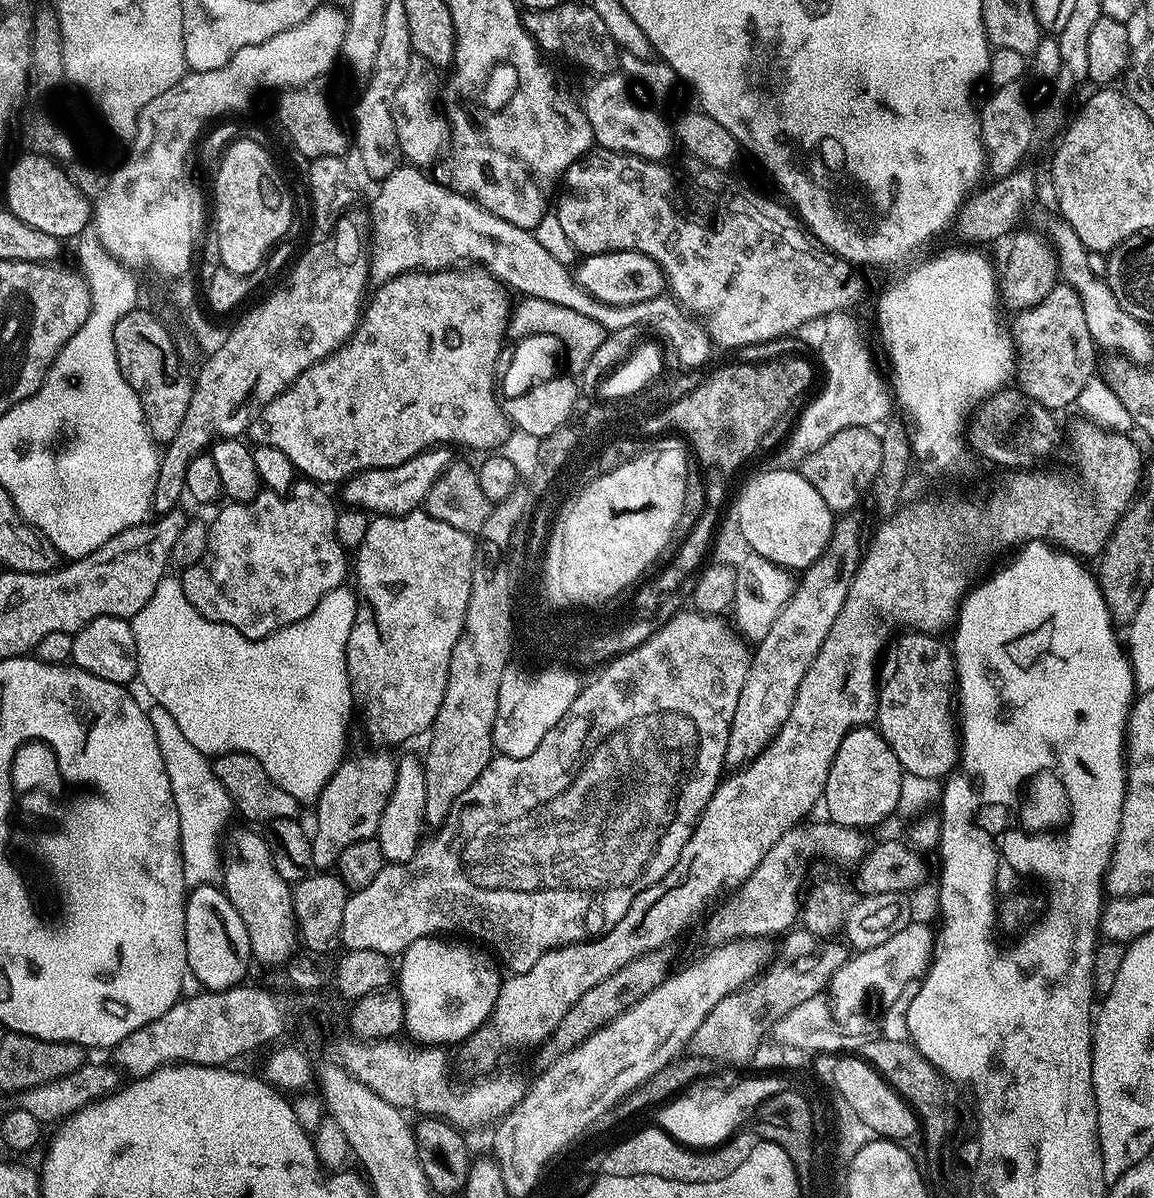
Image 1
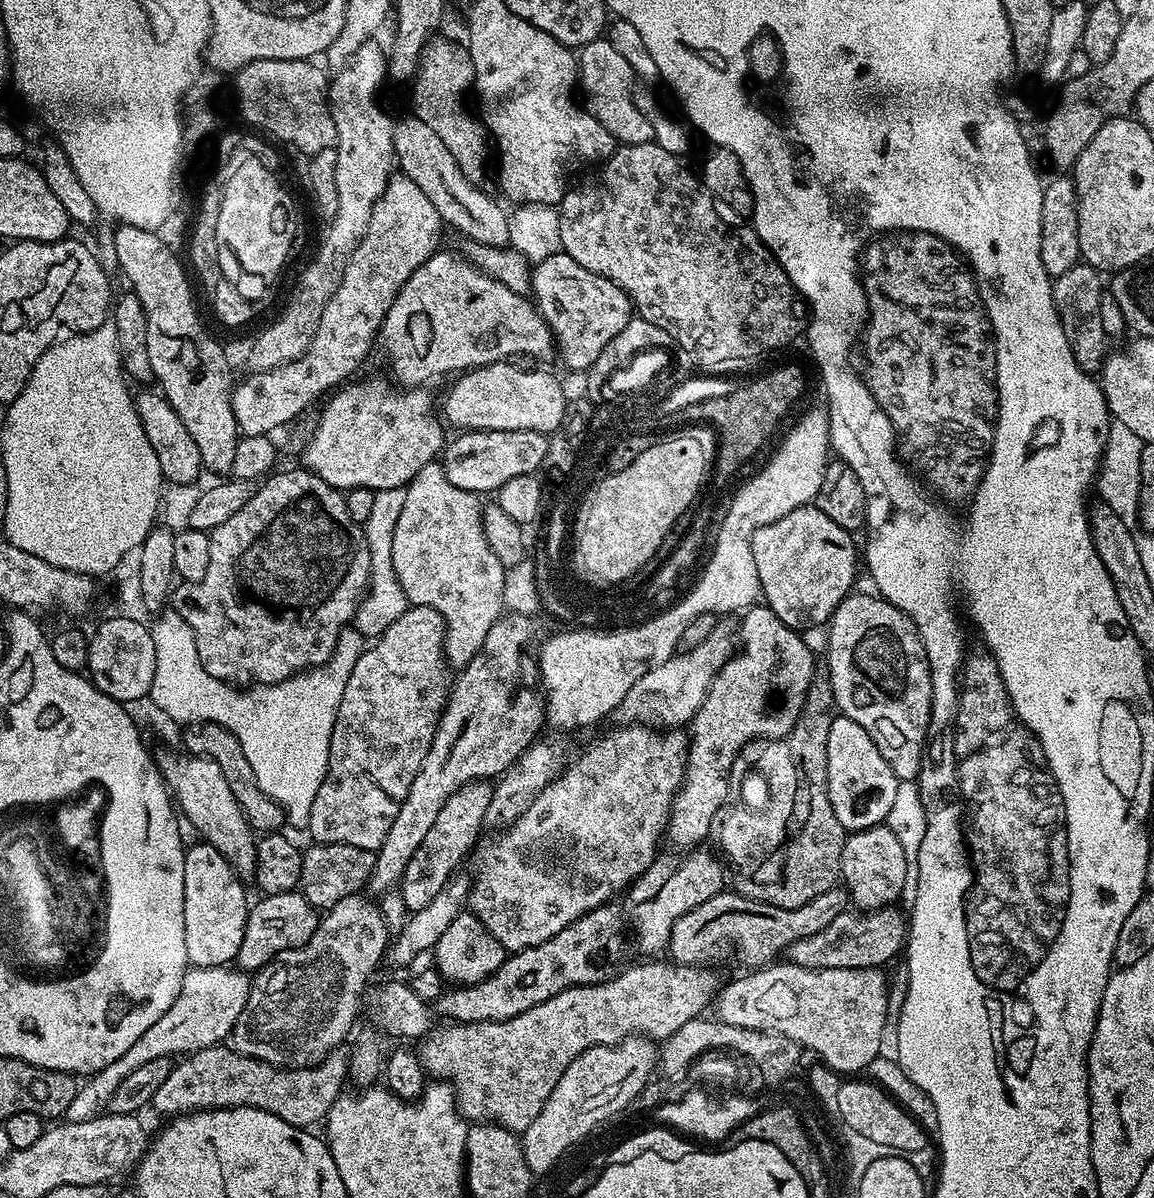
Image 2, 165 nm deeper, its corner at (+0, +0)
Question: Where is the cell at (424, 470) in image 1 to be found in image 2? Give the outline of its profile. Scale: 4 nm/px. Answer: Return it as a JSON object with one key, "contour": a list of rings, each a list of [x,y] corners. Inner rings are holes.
{"contour":[[[490,430],[489,432],[461,431],[449,439],[442,449],[442,463],[446,478],[458,486],[477,494],[496,494],[504,483],[519,475],[530,475],[547,456],[549,437],[530,430]]]}

